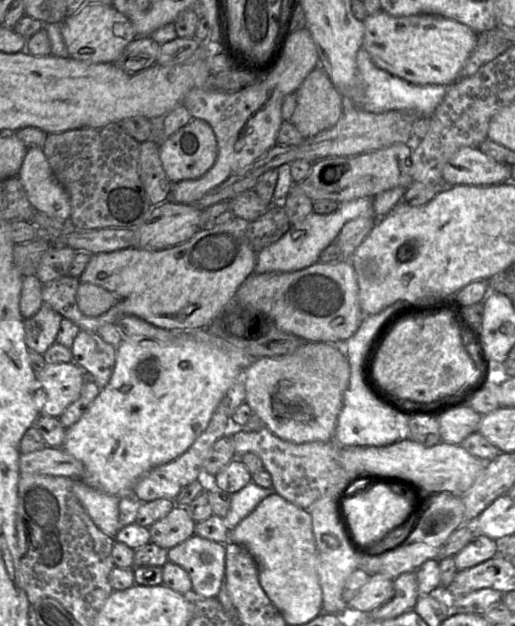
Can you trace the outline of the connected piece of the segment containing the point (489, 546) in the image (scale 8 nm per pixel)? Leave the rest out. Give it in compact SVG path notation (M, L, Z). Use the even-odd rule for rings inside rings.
M477 534L453 558L457 571L461 571L495 558L497 555L497 542L483 534Z

